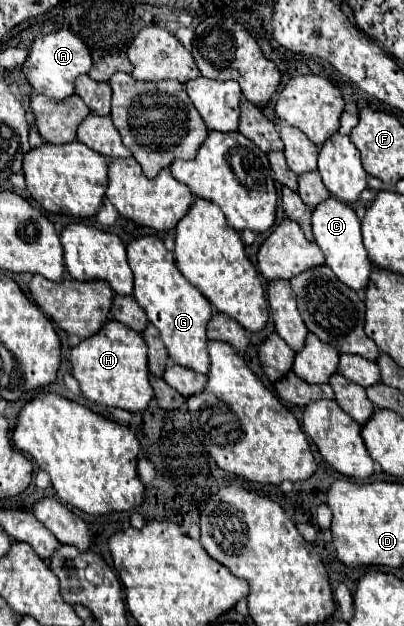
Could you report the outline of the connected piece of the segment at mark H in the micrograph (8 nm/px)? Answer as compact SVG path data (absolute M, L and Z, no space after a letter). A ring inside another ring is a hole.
M111 319L95 335L75 345L71 349L69 361L73 369L71 373L79 381L85 399L127 411L147 409L153 397L153 389L149 385L149 371L147 371L147 345L137 331Z

